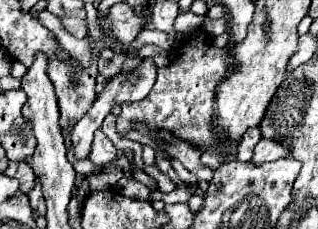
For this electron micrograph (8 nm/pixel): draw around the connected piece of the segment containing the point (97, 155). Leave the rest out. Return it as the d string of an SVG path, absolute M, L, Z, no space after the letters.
M97 130L95 138L93 138L91 154L89 154L91 162L97 164L97 166L103 166L103 164L111 162L115 156L117 156L117 148L113 146L113 142L101 130Z

